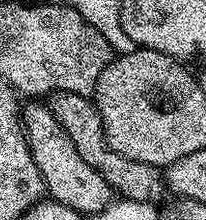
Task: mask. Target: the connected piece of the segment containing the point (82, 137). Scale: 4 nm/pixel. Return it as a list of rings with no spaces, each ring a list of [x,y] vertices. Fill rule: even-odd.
[[[57,92],[48,99],[47,105],[55,120],[59,120],[59,124],[63,124],[63,128],[71,136],[75,152],[79,152],[79,156],[83,156],[83,160],[87,160],[87,164],[91,164],[91,168],[95,168],[95,172],[99,172],[99,176],[103,176],[103,180],[107,180],[107,184],[113,187],[122,199],[130,202],[153,202],[161,193],[166,193],[167,187],[158,167],[127,160],[127,156],[119,156],[119,152],[109,147],[92,97],[75,92]]]

